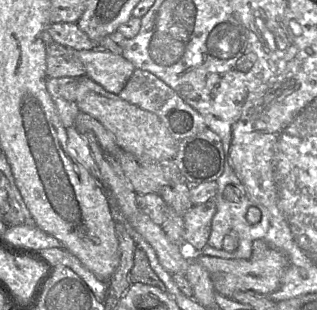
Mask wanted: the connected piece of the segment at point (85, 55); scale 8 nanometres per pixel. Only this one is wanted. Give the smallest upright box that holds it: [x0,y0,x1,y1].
[75,47,135,95]

